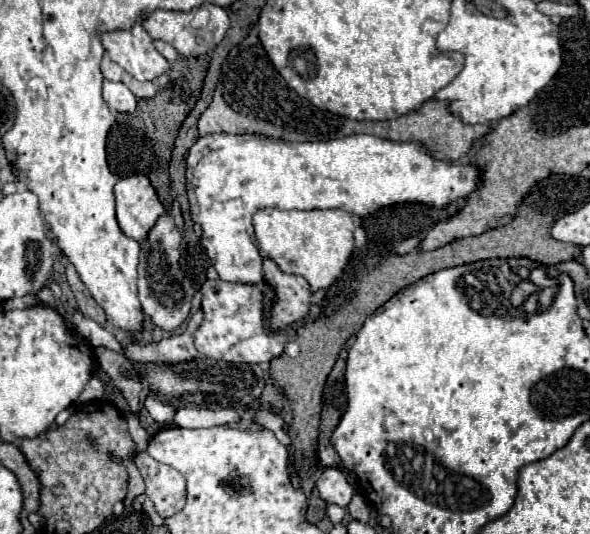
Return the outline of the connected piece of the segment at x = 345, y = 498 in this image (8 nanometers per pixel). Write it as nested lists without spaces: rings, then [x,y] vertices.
[[[325,468],[315,486],[317,486],[319,498],[325,504],[337,504],[341,508],[345,508],[349,504],[351,496],[355,494],[355,488],[349,486],[347,478],[337,468]]]

